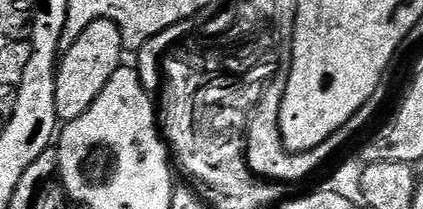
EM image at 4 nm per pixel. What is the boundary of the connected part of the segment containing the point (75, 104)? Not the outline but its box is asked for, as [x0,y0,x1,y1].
[56,19,126,121]

